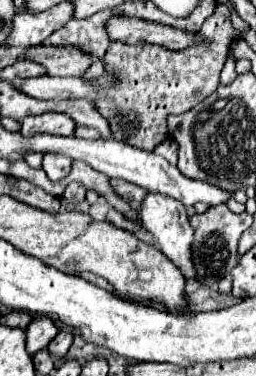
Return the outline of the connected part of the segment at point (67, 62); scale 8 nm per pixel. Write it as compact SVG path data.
M36 44L34 48L26 48L24 54L28 60L42 64L50 76L82 76L92 64L92 56L78 52L78 48L46 48L46 44Z

